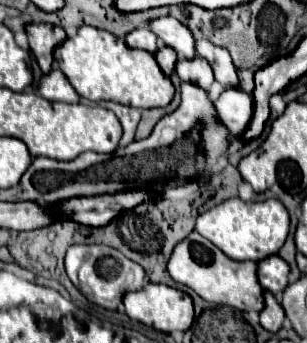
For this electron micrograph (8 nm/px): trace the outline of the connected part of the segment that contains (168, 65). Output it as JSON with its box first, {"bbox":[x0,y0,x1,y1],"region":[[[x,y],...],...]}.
{"bbox":[155,46,177,76],"region":[[[161,46],[157,50],[155,58],[157,58],[157,64],[161,66],[161,70],[165,72],[165,76],[171,76],[173,70],[175,70],[175,64],[177,64],[177,52],[169,50],[167,46]]]}

